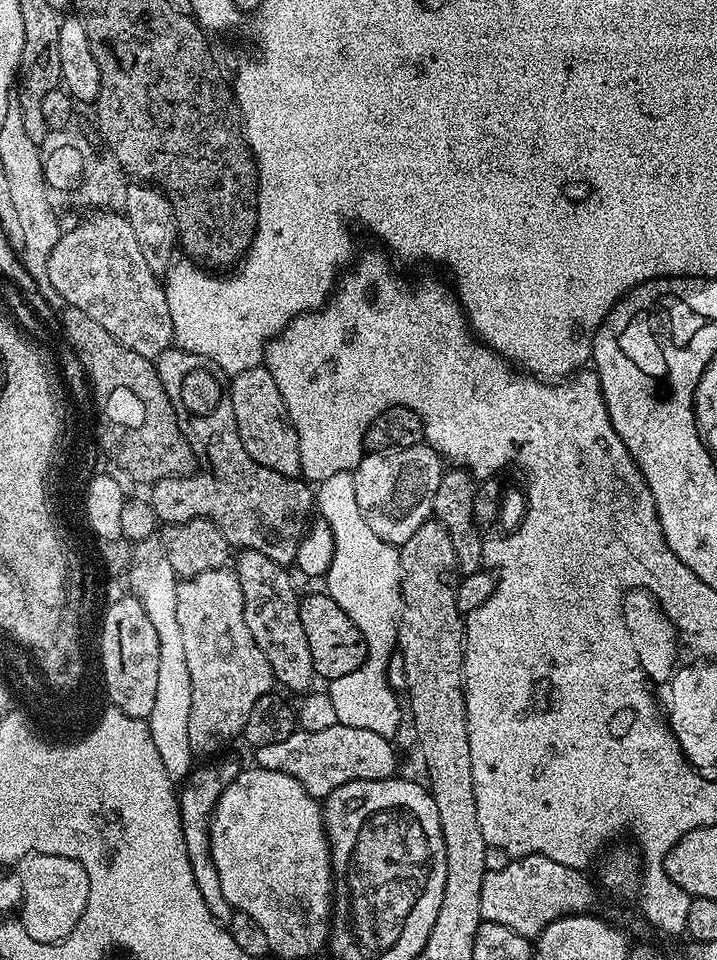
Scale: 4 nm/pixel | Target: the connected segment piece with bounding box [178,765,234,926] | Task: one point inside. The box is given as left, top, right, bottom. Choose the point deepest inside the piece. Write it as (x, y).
(203, 786)

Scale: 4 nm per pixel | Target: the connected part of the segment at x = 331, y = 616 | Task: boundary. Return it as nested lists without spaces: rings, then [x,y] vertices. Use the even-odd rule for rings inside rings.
[[[320,590],[313,596],[304,596],[300,600],[302,627],[306,630],[307,641],[310,644],[310,655],[313,659],[315,675],[324,682],[342,678],[346,674],[354,674],[368,657],[368,647],[354,622],[346,618],[346,610],[330,598],[327,591]]]

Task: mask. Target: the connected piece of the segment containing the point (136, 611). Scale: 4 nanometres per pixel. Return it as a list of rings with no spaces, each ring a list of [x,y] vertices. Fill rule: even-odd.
[[[131,594],[118,597],[112,605],[109,603],[103,609],[100,624],[104,634],[104,663],[107,669],[103,691],[120,712],[144,720],[154,710],[154,697],[158,695],[158,630],[154,630],[154,622],[150,622],[150,614],[146,614],[142,602]]]

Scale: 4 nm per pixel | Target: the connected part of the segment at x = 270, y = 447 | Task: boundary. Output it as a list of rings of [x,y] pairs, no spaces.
[[[263,366],[242,370],[231,377],[230,398],[234,402],[234,422],[238,422],[238,438],[246,446],[246,454],[262,466],[289,478],[300,476],[302,454],[298,454],[298,434],[288,417],[282,394],[278,394],[270,370]]]

